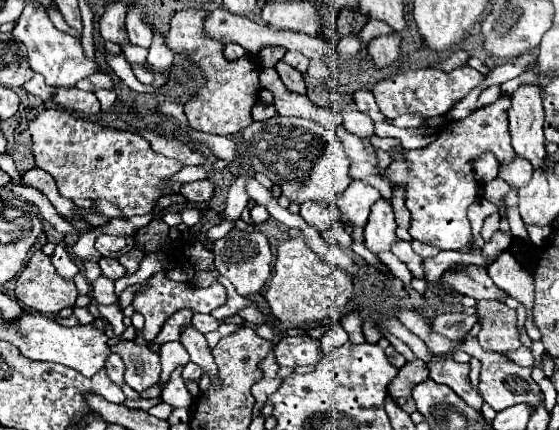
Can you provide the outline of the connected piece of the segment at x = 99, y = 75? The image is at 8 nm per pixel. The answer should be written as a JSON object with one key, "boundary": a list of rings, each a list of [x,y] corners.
{"boundary":[[[96,69],[96,73],[92,73],[90,77],[78,81],[76,87],[78,89],[84,89],[84,91],[98,91],[98,89],[112,91],[114,89],[114,83],[112,83],[112,77],[108,73],[104,73],[102,69]]]}

